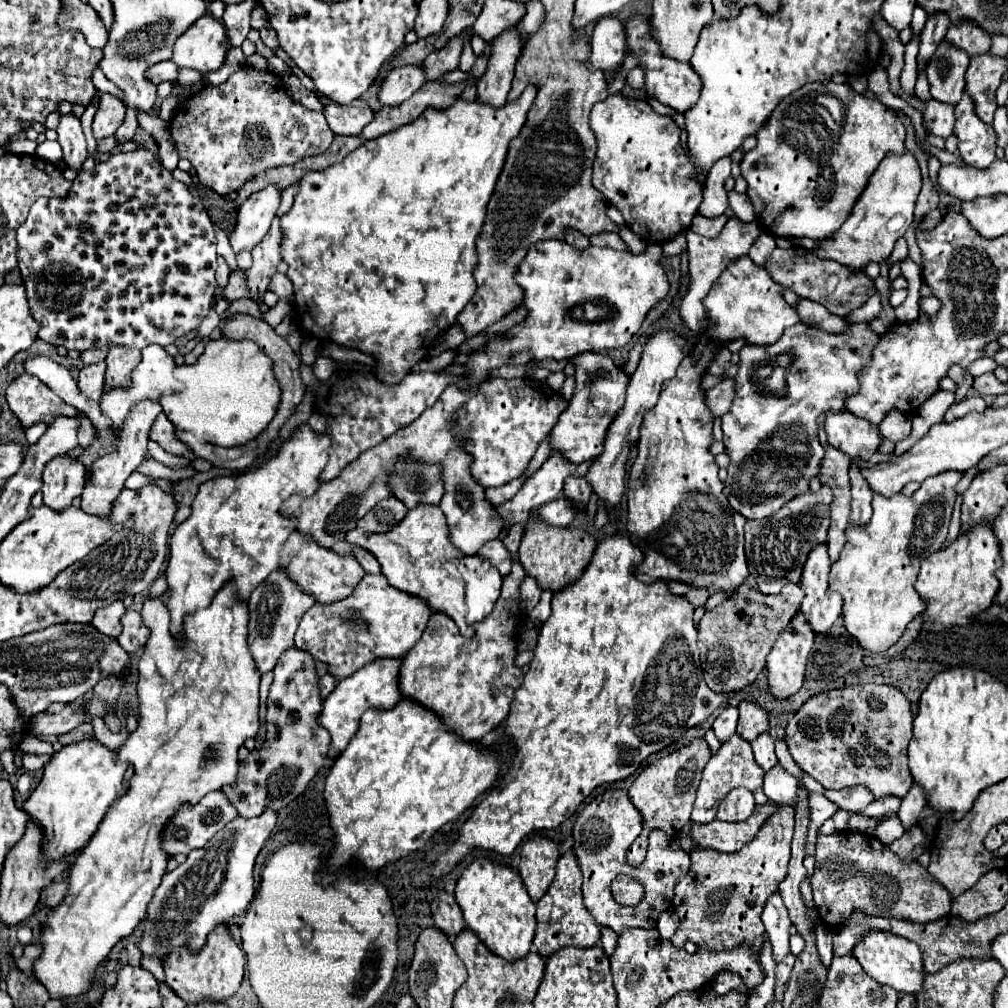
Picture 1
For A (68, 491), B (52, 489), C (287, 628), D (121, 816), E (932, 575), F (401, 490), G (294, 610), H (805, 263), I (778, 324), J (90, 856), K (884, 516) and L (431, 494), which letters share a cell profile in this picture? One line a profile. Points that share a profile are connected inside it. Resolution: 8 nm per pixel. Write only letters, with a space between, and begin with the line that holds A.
A B
C G
D J
E
F L
H
I
K

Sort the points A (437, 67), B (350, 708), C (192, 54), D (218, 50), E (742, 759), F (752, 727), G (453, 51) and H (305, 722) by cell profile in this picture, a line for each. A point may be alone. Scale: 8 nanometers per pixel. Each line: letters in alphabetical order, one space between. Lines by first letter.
A G
B
C D
E
F
H

